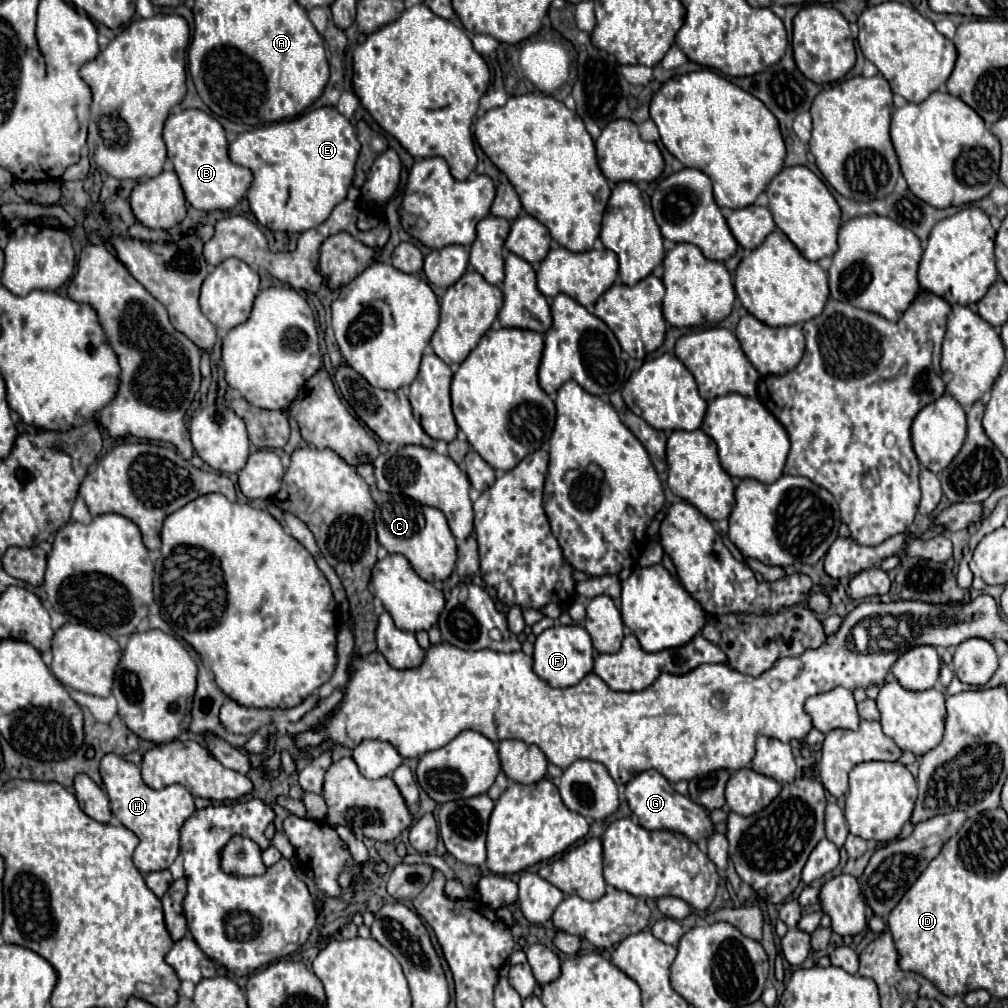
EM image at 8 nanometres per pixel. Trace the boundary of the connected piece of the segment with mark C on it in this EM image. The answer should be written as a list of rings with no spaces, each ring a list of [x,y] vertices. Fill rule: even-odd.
[[[384,493],[378,501],[376,513],[376,531],[378,541],[388,549],[388,553],[404,555],[412,569],[428,583],[444,581],[452,575],[456,567],[456,541],[450,533],[446,517],[440,509],[422,505],[406,495],[390,495]]]

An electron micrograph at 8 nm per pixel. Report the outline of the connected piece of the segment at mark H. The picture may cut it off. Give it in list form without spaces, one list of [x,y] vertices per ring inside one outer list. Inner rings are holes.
[[[116,753],[102,757],[100,775],[110,797],[112,815],[140,839],[140,845],[134,851],[134,865],[138,871],[152,873],[168,869],[180,853],[180,827],[196,809],[194,797],[182,785],[168,785],[162,791],[150,789],[140,775],[140,767]]]

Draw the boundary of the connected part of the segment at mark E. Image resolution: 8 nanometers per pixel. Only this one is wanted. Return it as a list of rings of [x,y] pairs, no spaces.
[[[334,107],[314,109],[291,119],[265,124],[248,133],[240,133],[228,149],[230,159],[236,165],[248,167],[254,173],[254,181],[248,189],[250,211],[256,215],[260,225],[282,233],[302,233],[304,229],[318,227],[330,216],[334,207],[346,199],[358,151],[360,143],[354,127]]]

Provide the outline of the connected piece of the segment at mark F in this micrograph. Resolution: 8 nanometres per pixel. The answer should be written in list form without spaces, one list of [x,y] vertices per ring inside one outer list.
[[[556,625],[536,637],[534,643],[534,673],[550,687],[572,687],[592,671],[594,647],[590,635],[580,625]]]

